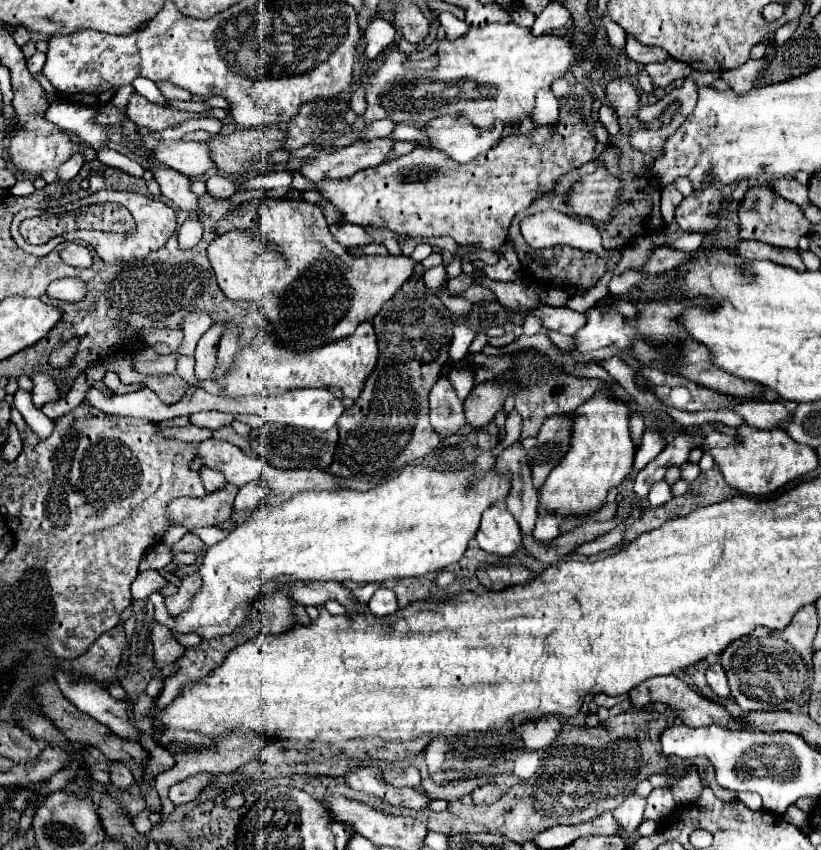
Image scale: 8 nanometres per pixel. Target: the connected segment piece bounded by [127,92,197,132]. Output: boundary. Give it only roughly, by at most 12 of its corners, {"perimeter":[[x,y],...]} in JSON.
{"perimeter":[[137,92],[127,106],[133,124],[151,132],[191,120],[195,112],[151,104]]}

